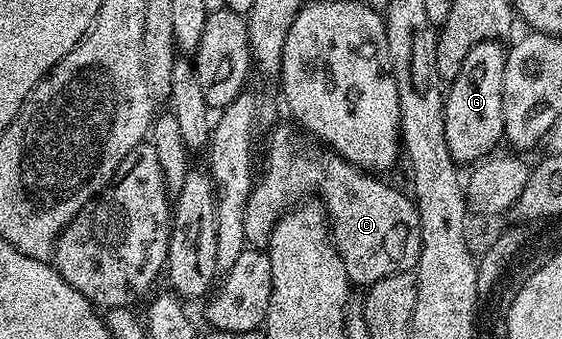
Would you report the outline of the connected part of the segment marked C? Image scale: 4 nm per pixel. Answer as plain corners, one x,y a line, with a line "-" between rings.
296,125
277,126
269,134
269,143
265,146
265,171
256,179
249,191
249,199
243,212
243,232
246,243
253,248
265,248
269,244
269,233
282,213
294,204
300,203
310,190
316,196
329,223
329,233
333,239
333,247
339,252
339,260
343,260
343,268
347,268
347,276
354,287
368,288
379,280
392,274
403,274
412,271
419,260
421,251
421,225
416,209
405,210
405,198
393,186
372,178
372,173
364,172
362,167
353,166
340,158
336,150
314,140
304,129

